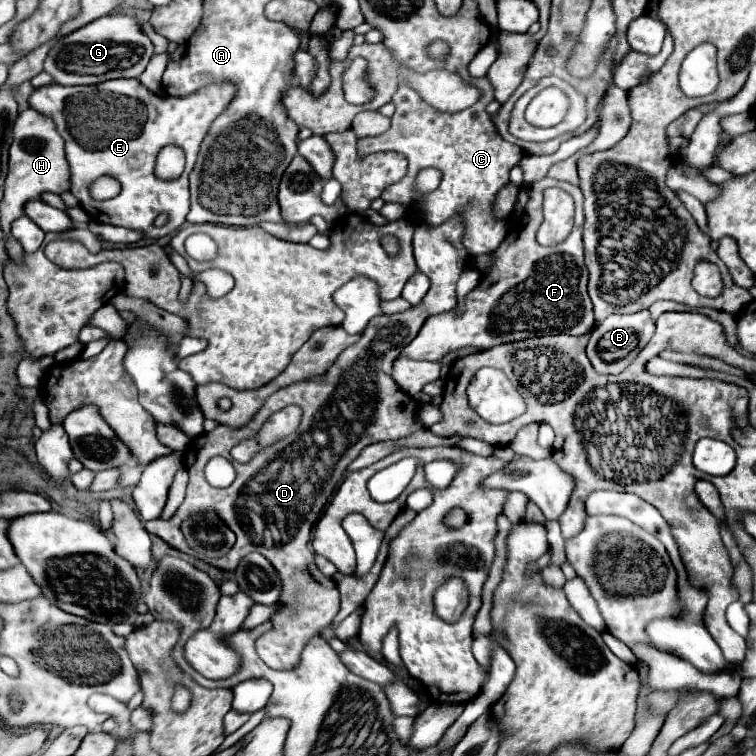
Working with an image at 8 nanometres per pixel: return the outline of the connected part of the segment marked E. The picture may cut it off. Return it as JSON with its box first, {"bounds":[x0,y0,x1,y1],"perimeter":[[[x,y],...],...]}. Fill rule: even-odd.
{"bounds":[30,79,236,239],"perimeter":[[[112,79],[96,87],[62,87],[48,85],[34,89],[30,107],[54,119],[60,135],[66,141],[66,161],[72,173],[70,191],[80,199],[80,205],[94,221],[120,225],[140,231],[144,237],[158,239],[178,231],[190,211],[188,175],[194,169],[200,145],[212,121],[226,111],[236,97],[236,85],[230,81],[210,83],[186,97],[166,97],[150,93],[138,79]],[[164,145],[178,145],[186,155],[186,169],[176,181],[162,181],[154,175],[156,155]],[[112,175],[122,183],[120,195],[106,201],[96,201],[88,193],[90,181]],[[166,211],[170,221],[164,227],[154,227],[154,219]]]}

